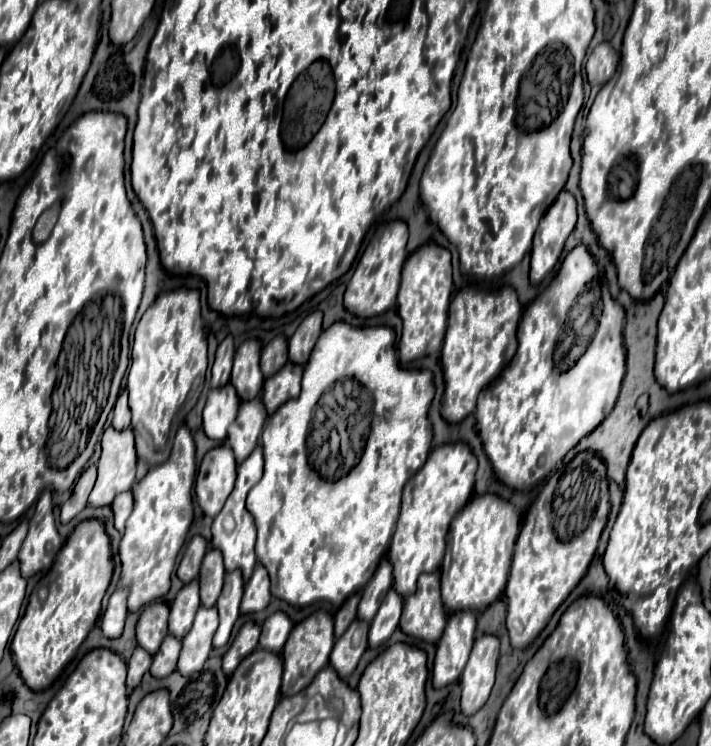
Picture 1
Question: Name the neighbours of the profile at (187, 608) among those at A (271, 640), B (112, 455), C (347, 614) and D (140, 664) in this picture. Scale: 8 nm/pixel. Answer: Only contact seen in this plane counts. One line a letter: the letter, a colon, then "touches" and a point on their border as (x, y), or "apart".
A: apart
B: apart
C: apart
D: apart

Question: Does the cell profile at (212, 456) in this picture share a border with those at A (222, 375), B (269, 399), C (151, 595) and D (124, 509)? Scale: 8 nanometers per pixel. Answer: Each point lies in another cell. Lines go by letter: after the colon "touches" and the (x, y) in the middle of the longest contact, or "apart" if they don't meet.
A: apart
B: apart
C: touches (194, 480)
D: apart

